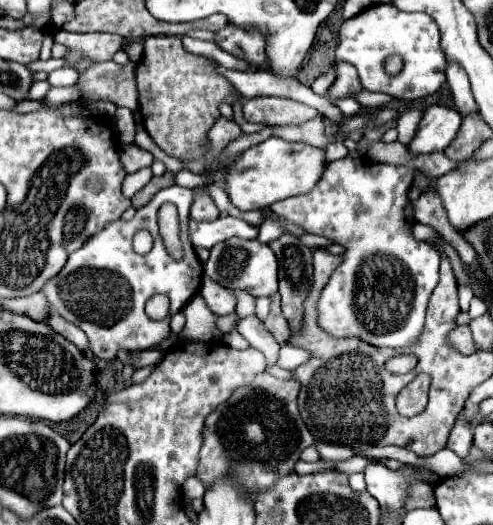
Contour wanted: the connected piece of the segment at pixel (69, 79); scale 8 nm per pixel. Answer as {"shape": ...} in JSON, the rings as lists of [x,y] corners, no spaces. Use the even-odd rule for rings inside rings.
{"shape":[[[66,66],[66,68],[60,68],[60,70],[54,70],[48,74],[48,82],[52,86],[72,86],[78,82],[78,74],[74,68]]]}

